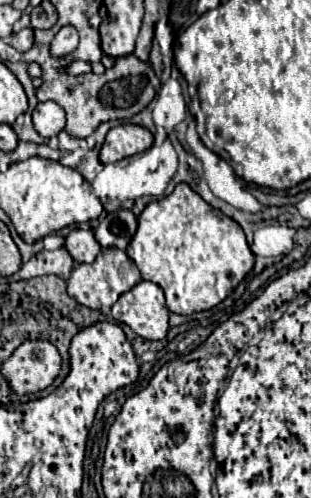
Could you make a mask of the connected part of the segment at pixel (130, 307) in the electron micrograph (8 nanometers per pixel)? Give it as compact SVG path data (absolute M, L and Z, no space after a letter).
M140 282L112 306L112 318L130 326L144 340L166 338L168 316L164 292L154 282Z

